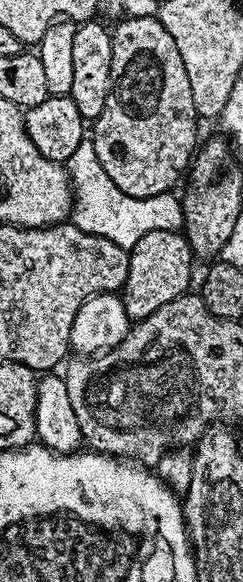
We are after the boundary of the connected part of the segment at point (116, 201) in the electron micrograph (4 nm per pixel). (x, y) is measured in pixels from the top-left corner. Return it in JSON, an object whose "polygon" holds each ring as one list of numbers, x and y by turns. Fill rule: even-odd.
{"polygon":[[85,138,78,150,74,150,74,154,66,161,66,171,74,193,70,220,84,232,108,238,130,250,138,238,142,238,142,234,150,234,150,230,174,232,183,229,184,206,175,191,163,192,150,198,134,198,130,194,122,194,122,190,110,182,110,174,102,170,102,162,98,162,98,154,94,154,91,139]]}

